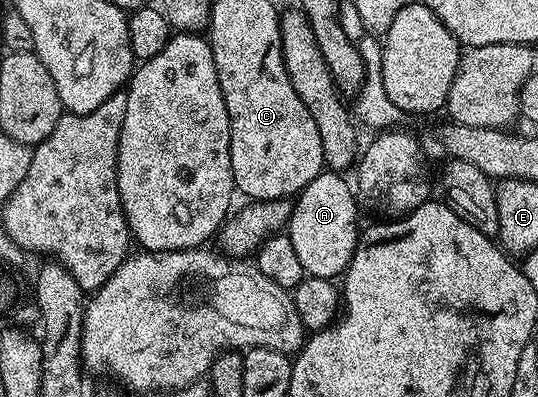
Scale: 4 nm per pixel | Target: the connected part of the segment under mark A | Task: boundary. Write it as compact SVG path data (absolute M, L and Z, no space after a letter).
M324 170L294 197L291 221L287 224L285 232L290 236L293 250L297 250L297 259L301 261L307 276L326 280L342 277L361 243L361 208L352 185L348 181L347 185L343 179L338 172Z

